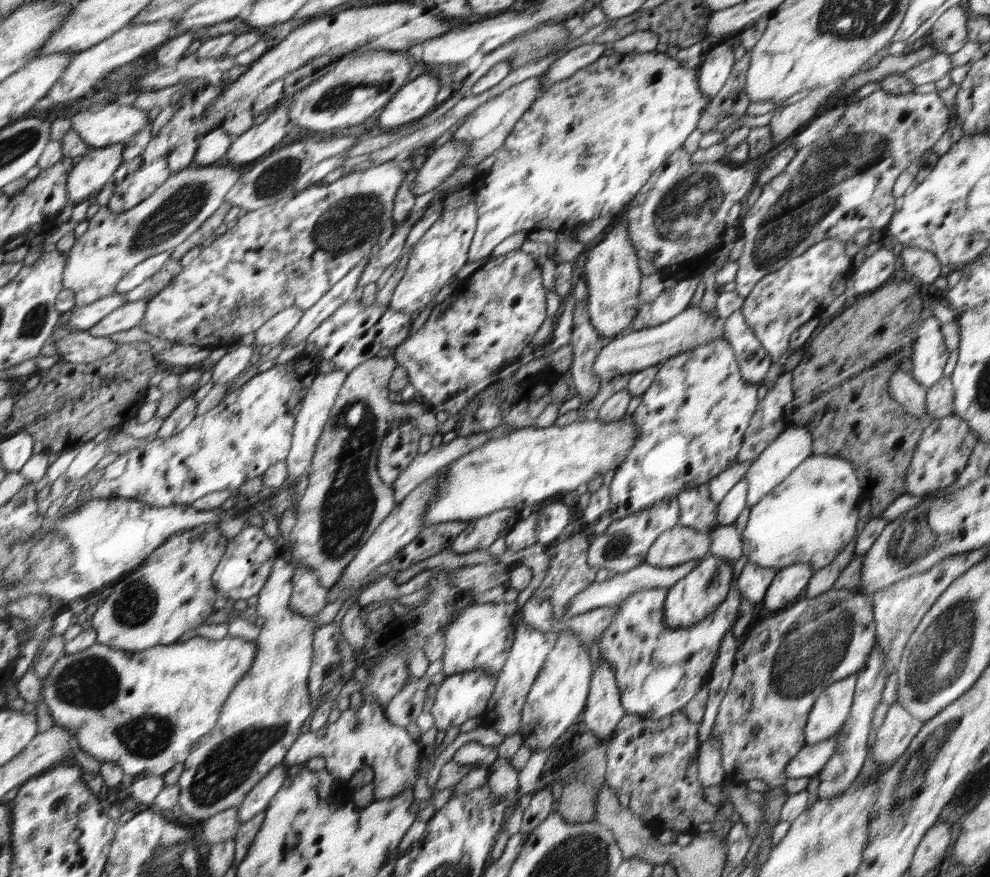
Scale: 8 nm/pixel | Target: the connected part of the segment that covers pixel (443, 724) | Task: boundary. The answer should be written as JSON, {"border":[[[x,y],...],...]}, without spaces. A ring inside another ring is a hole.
{"border":[[[470,670],[470,672],[449,674],[434,692],[434,704],[430,708],[433,725],[438,731],[447,731],[452,726],[461,726],[466,720],[482,714],[490,700],[496,679],[497,676],[488,674],[484,670]]]}

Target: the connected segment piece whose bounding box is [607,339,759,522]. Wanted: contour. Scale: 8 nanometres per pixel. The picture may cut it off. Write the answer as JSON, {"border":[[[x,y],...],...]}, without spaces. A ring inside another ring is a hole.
{"border":[[[726,339],[695,346],[662,362],[655,379],[648,390],[641,394],[641,403],[632,414],[640,429],[638,442],[625,458],[624,464],[615,470],[608,487],[607,500],[612,521],[640,513],[652,505],[676,497],[687,486],[707,483],[737,462],[746,429],[758,404],[758,388],[758,384],[742,380],[733,348]]]}

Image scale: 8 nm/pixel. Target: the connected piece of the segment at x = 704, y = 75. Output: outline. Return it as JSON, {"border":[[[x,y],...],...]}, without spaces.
{"border":[[[735,37],[728,38],[718,46],[707,50],[706,56],[704,64],[699,68],[698,87],[704,97],[714,99],[724,87],[726,80],[730,77],[732,67],[736,64],[738,54]]]}

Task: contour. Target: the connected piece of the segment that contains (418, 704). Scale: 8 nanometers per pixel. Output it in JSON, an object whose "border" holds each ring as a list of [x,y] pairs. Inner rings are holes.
{"border":[[[418,678],[402,688],[401,692],[384,706],[385,717],[394,725],[406,727],[416,722],[424,706],[426,688],[430,679]]]}

